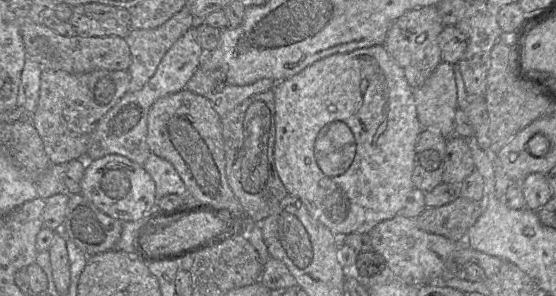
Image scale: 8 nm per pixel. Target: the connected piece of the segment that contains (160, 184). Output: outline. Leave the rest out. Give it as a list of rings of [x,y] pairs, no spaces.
[[[151,153],[142,167],[155,183],[156,201],[165,195],[177,194],[182,197],[187,193],[178,173],[166,160]]]

